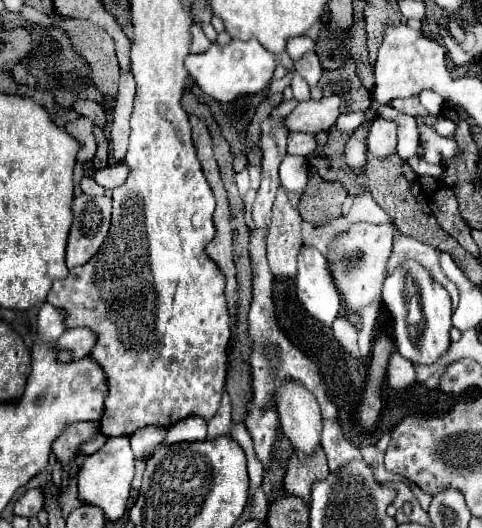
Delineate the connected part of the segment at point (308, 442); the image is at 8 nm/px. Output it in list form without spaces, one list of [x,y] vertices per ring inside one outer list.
[[[281,383],[281,403],[277,403],[281,427],[297,451],[311,455],[321,443],[321,411],[317,399],[301,383]]]

